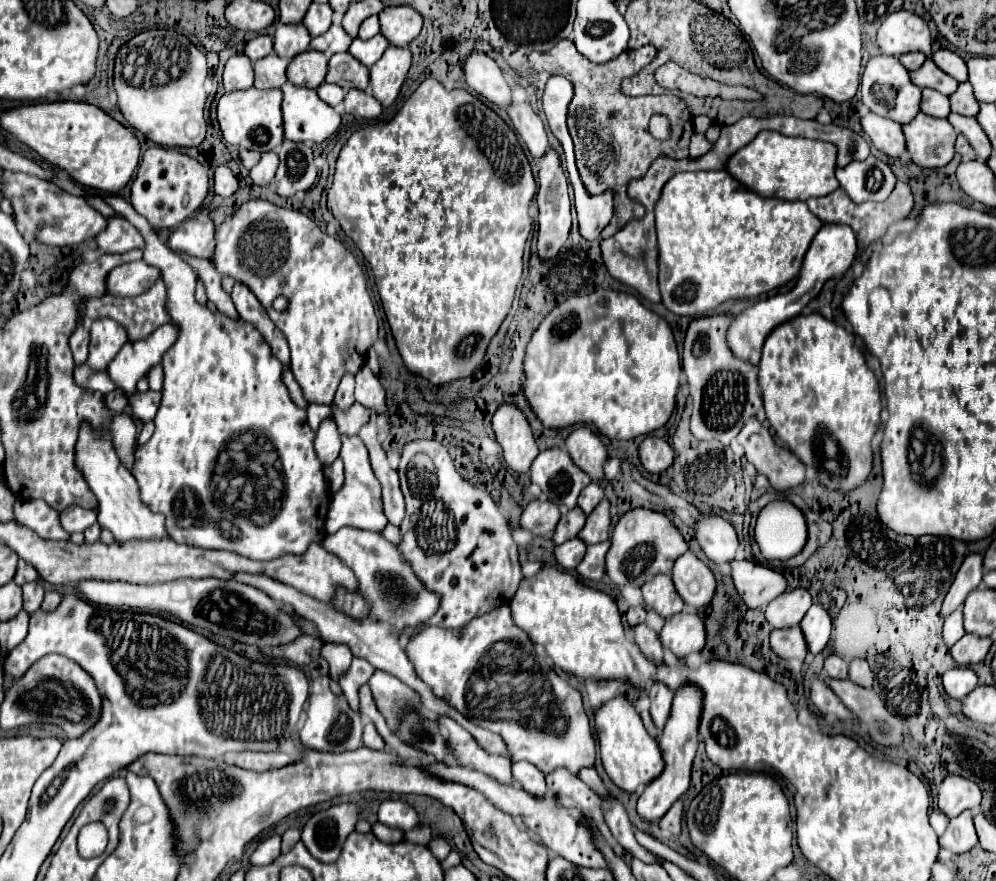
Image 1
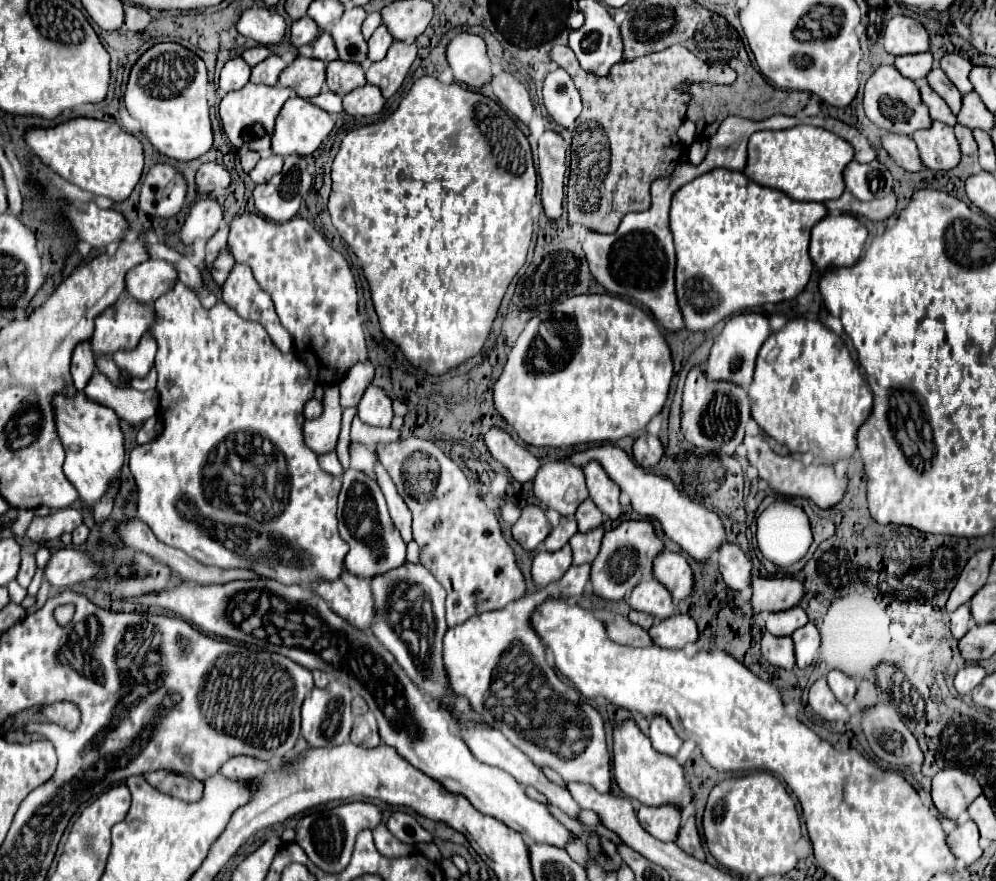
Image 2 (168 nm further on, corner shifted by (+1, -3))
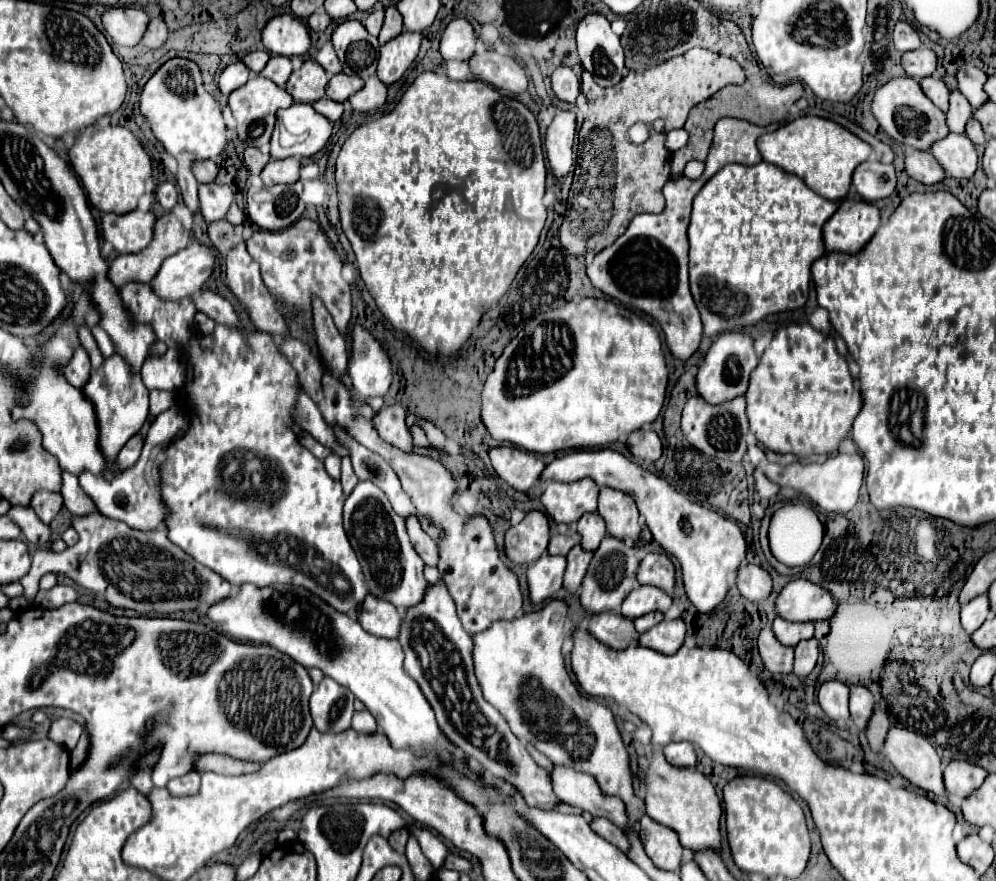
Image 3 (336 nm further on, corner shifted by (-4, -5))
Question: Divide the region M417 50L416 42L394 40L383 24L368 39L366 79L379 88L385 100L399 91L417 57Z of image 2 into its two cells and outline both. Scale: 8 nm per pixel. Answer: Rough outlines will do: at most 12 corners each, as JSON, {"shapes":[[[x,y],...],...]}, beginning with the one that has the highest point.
{"shapes":[[[383,24],[368,39],[368,64],[384,59],[394,39]],[[394,40],[365,67],[385,100],[399,91],[417,57],[416,42]]]}

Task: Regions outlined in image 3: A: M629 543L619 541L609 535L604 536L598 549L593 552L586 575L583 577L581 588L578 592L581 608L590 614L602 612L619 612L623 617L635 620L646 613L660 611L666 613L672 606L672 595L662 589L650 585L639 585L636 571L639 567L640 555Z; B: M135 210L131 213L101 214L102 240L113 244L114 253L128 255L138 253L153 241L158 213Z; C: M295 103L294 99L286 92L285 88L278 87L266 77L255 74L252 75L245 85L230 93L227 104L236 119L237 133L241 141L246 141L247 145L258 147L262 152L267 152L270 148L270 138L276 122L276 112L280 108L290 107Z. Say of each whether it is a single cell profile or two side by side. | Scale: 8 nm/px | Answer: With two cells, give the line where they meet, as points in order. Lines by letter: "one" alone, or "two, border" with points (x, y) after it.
A: two, border (639, 585), (636, 585), (627, 594), (617, 610)
B: one
C: one

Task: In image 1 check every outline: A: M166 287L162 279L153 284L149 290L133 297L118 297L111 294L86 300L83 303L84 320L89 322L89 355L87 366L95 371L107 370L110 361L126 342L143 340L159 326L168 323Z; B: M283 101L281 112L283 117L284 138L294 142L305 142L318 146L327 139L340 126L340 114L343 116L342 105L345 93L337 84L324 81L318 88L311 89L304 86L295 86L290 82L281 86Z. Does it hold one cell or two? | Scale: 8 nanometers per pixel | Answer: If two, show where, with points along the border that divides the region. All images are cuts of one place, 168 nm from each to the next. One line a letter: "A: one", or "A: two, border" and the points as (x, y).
A: two, border (89, 322), (103, 316), (115, 319), (125, 329), (129, 340)
B: two, border (315, 89), (315, 93), (321, 99), (339, 110)

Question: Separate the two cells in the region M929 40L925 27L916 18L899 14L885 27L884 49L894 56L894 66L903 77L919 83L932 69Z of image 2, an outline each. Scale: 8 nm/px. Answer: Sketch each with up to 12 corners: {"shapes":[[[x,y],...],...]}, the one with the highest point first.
{"shapes":[[[899,14],[885,27],[891,56],[929,52],[916,18]],[[930,52],[894,57],[897,71],[924,81],[932,69]]]}

